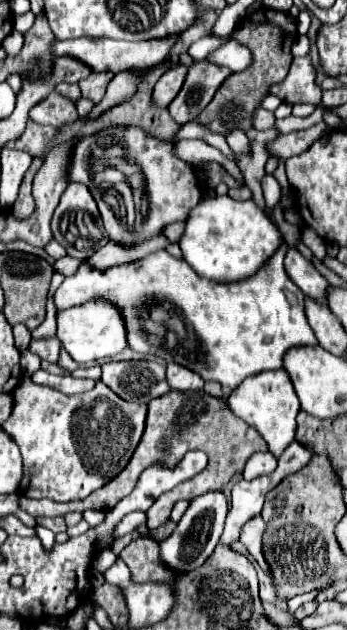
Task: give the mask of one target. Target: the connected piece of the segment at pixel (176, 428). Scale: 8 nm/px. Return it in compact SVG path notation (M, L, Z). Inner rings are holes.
M170 391L170 393L150 401L144 437L142 437L138 449L134 451L130 463L122 471L122 475L118 475L118 479L106 483L106 487L100 487L98 491L94 491L92 495L88 495L82 501L58 503L58 501L50 501L50 499L38 499L36 501L36 499L22 497L20 505L32 517L56 517L56 515L66 515L70 511L82 513L86 509L108 511L110 507L114 507L122 497L126 497L134 489L138 475L146 467L150 467L150 463L162 463L164 467L176 467L182 461L182 455L186 451L196 451L196 449L200 449L208 455L208 467L200 475L196 475L194 479L178 485L176 489L172 489L168 493L164 493L150 507L150 511L146 513L146 527L150 531L158 529L160 525L164 525L168 521L170 511L172 511L176 501L180 501L180 499L190 501L198 495L204 495L206 491L220 491L236 471L244 469L250 455L254 455L258 451L268 451L266 441L260 437L260 433L254 427L250 427L248 423L244 423L240 417L236 417L224 401L208 397L204 391Z

